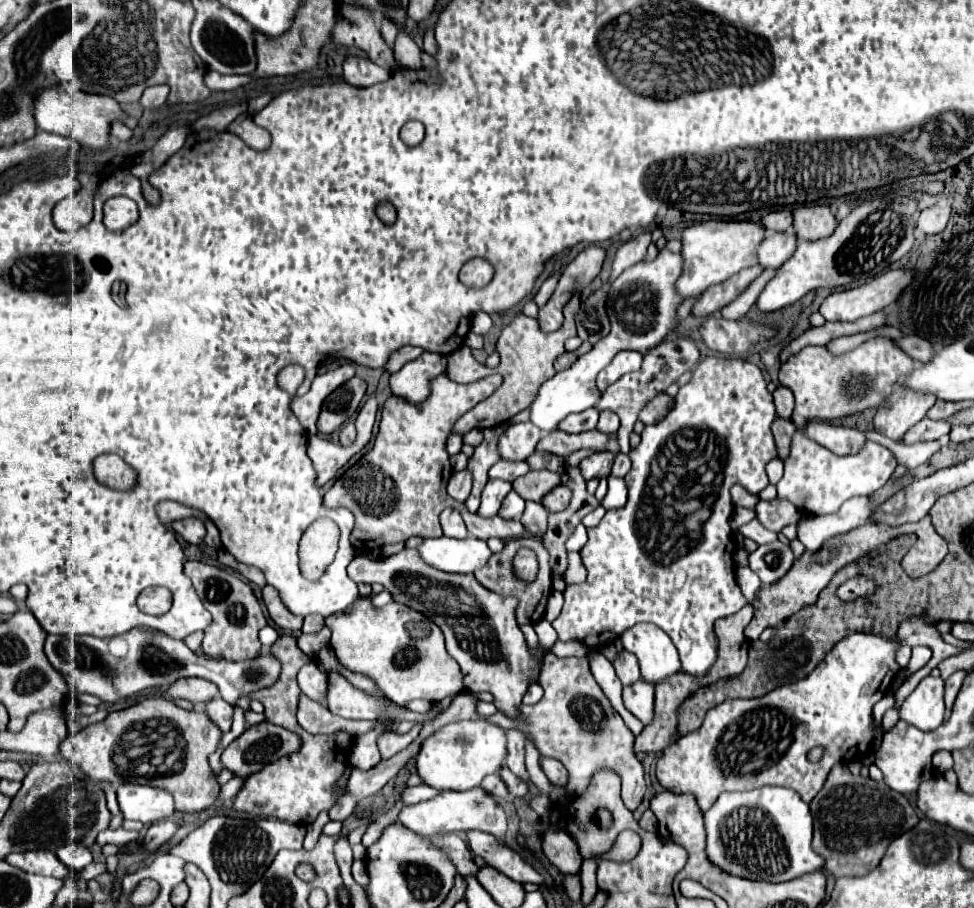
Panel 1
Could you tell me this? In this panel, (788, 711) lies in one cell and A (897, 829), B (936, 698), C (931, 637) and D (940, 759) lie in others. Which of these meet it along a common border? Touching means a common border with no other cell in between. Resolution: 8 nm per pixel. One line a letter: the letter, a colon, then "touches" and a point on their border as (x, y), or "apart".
A: touches (826, 779)
B: apart
C: touches (898, 640)
D: apart

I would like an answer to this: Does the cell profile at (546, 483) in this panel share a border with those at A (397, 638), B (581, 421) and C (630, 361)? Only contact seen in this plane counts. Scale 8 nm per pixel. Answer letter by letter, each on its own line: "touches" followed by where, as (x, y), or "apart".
A: apart
B: apart
C: apart

